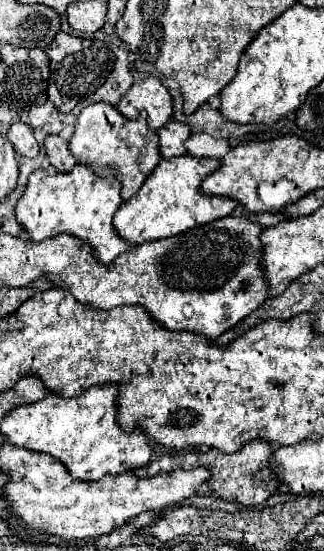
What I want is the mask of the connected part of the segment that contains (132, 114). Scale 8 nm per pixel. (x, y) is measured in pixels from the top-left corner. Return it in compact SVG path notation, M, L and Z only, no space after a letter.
M151 75L139 83L133 83L131 89L123 95L117 109L127 119L135 119L141 111L145 111L149 127L159 129L171 119L173 99L165 85Z

